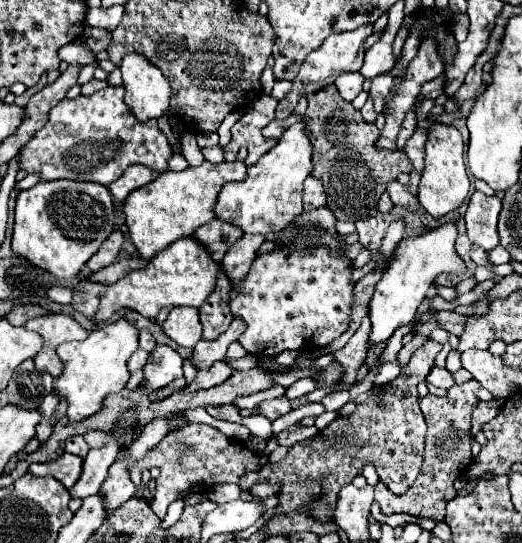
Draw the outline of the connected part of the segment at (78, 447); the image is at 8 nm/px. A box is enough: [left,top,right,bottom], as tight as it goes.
[65,436,89,458]

